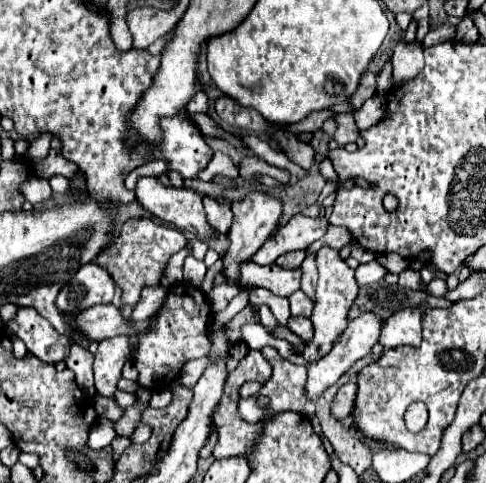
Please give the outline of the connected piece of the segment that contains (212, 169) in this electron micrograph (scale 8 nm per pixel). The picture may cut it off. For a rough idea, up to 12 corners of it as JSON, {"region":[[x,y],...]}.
{"region":[[221,153],[213,155],[205,171],[197,177],[211,181],[217,175],[236,179],[238,168],[231,157]]}

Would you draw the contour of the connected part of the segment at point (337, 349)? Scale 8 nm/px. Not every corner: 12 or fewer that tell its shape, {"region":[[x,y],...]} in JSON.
{"region":[[373,313],[349,321],[339,343],[309,365],[315,401],[379,341]]}

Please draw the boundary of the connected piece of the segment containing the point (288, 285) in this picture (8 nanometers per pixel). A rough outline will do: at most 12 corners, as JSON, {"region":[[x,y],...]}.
{"region":[[239,265],[239,287],[265,287],[289,297],[301,271],[279,265]]}

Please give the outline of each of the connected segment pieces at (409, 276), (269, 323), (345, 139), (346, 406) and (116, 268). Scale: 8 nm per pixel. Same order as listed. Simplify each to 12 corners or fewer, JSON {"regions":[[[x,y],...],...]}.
{"regions":[[[417,271],[401,273],[403,287],[423,289]],[[259,305],[261,325],[267,331],[279,325],[267,305]],[[337,113],[333,117],[337,143],[355,143],[359,127],[353,113]],[[349,381],[339,387],[331,403],[331,415],[351,415],[357,385]],[[131,219],[97,257],[135,305],[187,237]]]}

